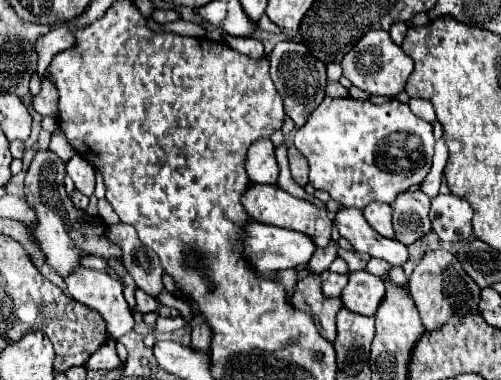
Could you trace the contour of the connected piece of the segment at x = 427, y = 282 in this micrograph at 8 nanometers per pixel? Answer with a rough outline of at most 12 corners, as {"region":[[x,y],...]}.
{"region":[[446,250],[426,252],[408,290],[426,330],[476,312],[480,288]]}

